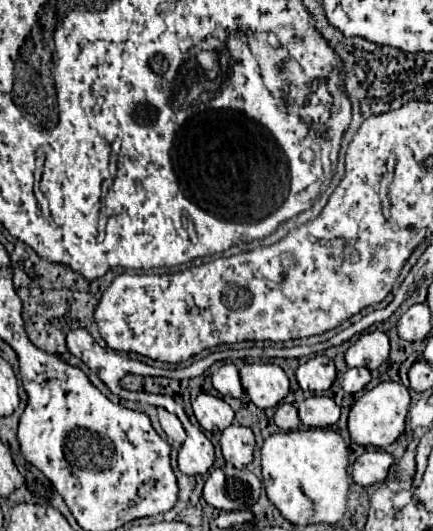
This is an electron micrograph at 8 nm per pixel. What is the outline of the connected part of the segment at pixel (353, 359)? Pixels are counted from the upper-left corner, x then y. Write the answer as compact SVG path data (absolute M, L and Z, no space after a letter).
M365 332L359 340L347 350L345 360L349 368L365 366L369 370L379 368L389 358L389 338L385 332Z

